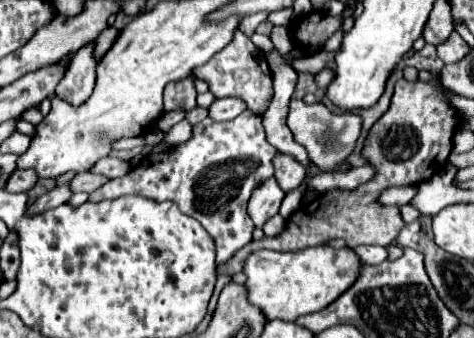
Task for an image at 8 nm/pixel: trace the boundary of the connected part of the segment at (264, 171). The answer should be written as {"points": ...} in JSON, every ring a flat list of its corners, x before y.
{"points":[[247,110,227,122,205,118,193,126,193,138,189,142,145,156,125,176,113,178,109,184,97,188,97,192,91,192,89,202,101,202,125,194,145,196,155,202,171,200,183,214,199,220,211,234,217,246,217,264,223,266,237,250,251,242,255,224,249,220,247,202,253,190,273,176,275,156,277,150,267,142,259,114]]}

